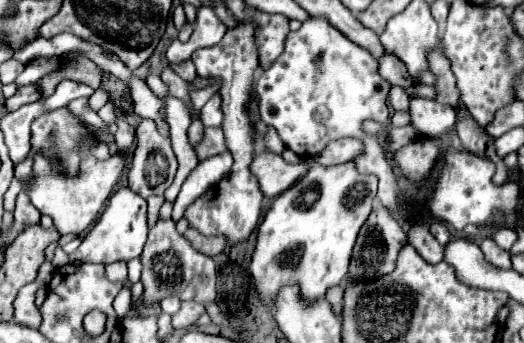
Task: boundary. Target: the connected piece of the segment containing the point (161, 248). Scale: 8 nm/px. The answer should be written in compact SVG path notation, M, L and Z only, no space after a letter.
M158 218L150 228L148 242L140 256L142 260L142 284L144 284L144 302L156 304L166 296L178 296L180 300L196 300L200 304L216 298L216 266L214 260L198 252L182 234L176 230L172 218Z

